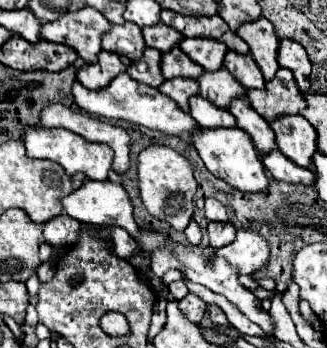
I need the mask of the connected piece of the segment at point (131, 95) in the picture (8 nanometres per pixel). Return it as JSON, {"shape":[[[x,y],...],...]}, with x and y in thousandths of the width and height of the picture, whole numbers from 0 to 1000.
{"shape":[[[385,207],[361,213],[312,259],[263,259],[245,236],[232,236],[226,241],[226,287],[269,328],[300,328],[300,333],[330,339],[330,345],[343,345],[343,339],[349,345],[385,345],[385,351],[404,351],[404,356],[422,356],[422,362],[446,362],[459,374],[502,379],[514,391],[587,397],[593,379],[612,374],[606,351],[581,328],[557,322],[544,310],[544,299],[532,299],[532,287],[520,287],[514,276],[495,276],[483,264],[483,253],[465,253],[465,247],[446,247],[446,241],[428,241],[428,236],[404,230]]]}

